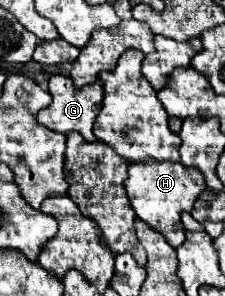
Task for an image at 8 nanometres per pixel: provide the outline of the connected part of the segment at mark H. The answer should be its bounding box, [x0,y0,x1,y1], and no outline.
[125,163,205,247]

